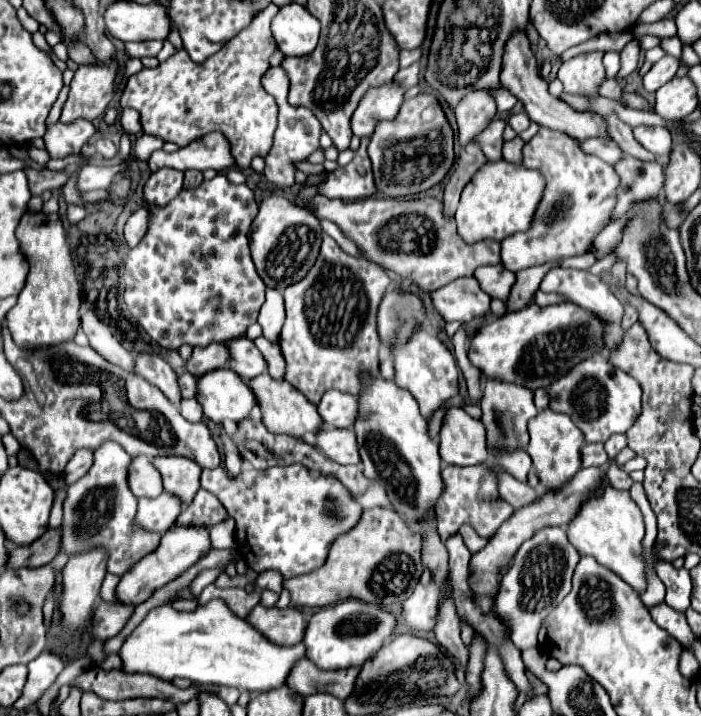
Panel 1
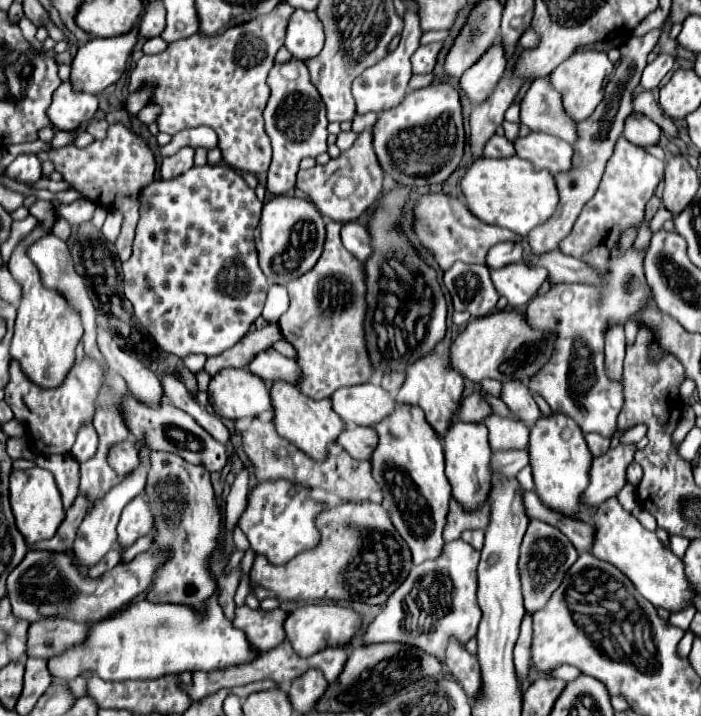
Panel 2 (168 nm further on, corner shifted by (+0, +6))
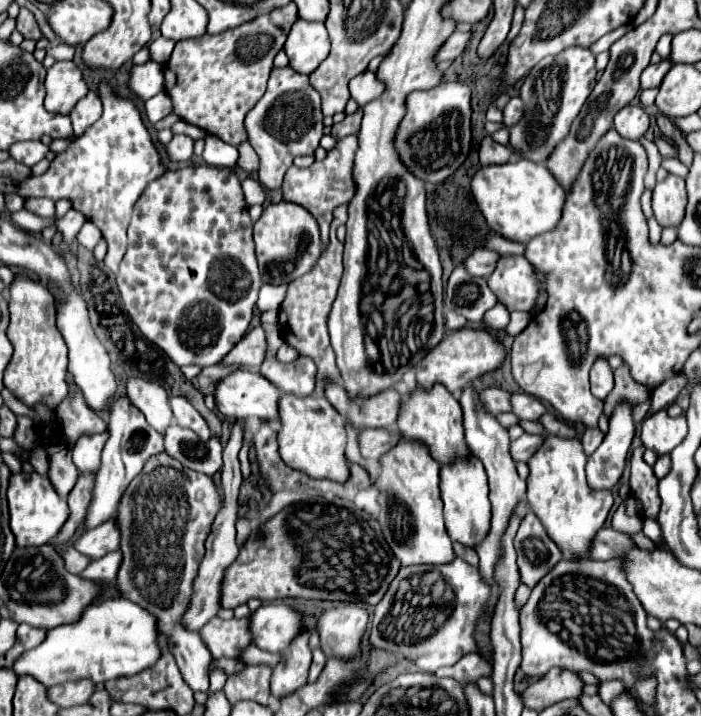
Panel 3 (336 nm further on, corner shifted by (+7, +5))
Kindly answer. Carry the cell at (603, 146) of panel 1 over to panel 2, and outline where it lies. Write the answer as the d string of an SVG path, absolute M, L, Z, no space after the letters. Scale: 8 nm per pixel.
M549 75L537 77L521 101L521 123L531 131L555 135L571 145L577 141L577 123L565 113L561 95L555 93Z

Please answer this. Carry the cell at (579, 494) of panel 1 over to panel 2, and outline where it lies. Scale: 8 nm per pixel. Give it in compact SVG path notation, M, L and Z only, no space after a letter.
M617 445L605 455L595 457L589 467L589 485L581 495L581 503L597 507L605 499L619 493L625 485L625 469L633 461L635 445Z

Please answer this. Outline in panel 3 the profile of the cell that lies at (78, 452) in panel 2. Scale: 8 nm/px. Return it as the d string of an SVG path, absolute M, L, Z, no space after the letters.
M76 394L74 398L68 396L58 406L56 420L58 420L58 426L62 428L62 432L66 434L68 444L74 444L76 438L82 434L106 432L104 418L86 406L86 400L82 394Z

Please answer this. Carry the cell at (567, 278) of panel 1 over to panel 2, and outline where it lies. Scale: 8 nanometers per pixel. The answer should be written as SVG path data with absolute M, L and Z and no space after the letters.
M609 325L605 331L605 365L607 375L615 381L621 379L625 359L625 333L621 325Z

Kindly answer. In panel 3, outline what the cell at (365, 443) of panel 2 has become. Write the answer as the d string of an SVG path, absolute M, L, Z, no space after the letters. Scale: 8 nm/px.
M366 428L360 430L358 434L360 452L368 460L380 460L390 450L390 446L398 444L398 440L400 440L398 430L386 430L386 428Z

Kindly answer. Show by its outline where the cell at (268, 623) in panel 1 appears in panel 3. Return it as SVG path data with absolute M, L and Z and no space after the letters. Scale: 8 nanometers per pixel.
M212 618L198 632L200 632L200 638L208 646L214 660L236 658L246 646L252 644L248 618L242 618L242 620Z

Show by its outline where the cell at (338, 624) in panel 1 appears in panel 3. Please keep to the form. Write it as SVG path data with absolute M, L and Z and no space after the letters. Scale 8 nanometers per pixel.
M262 604L250 614L252 644L266 652L282 652L302 626L302 616L284 604Z

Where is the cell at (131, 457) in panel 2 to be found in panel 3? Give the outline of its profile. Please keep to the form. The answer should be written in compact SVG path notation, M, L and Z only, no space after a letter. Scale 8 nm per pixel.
M86 434L82 438L78 438L78 442L72 446L72 460L78 466L80 472L98 472L100 466L100 454L104 448L108 434Z

